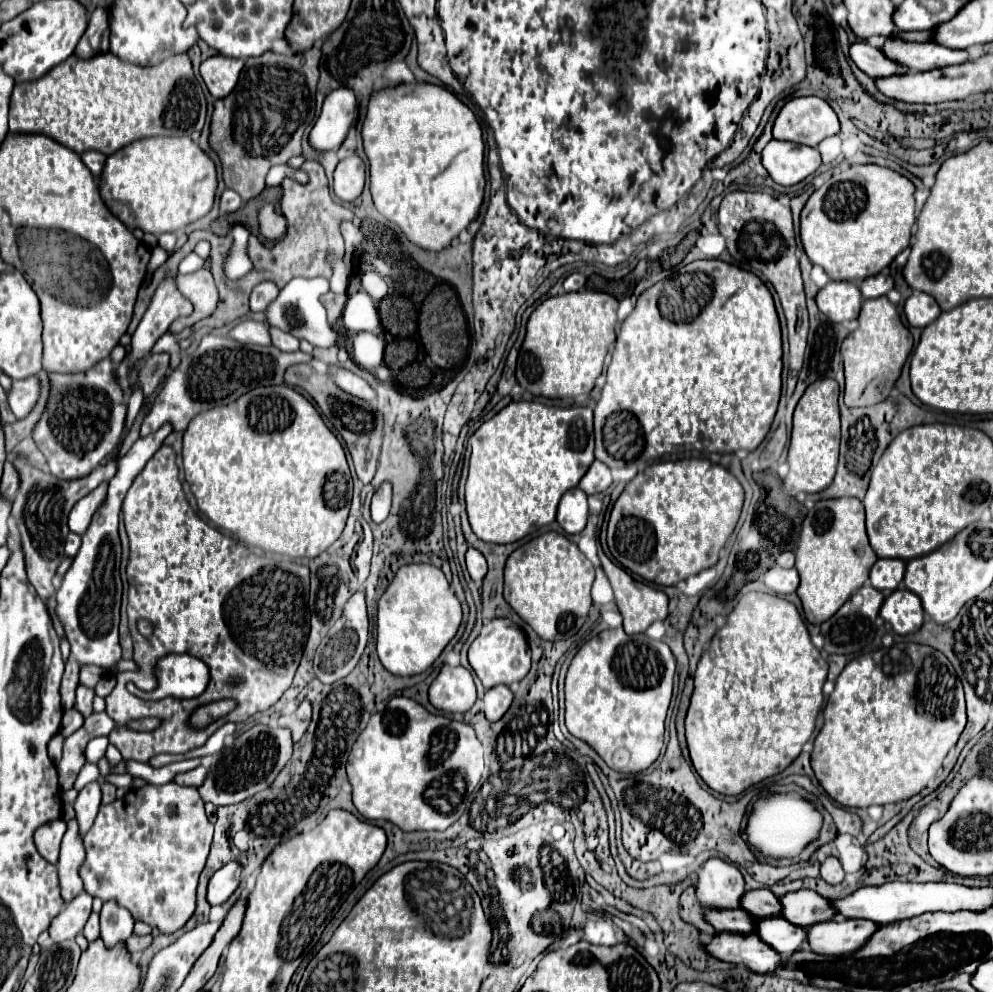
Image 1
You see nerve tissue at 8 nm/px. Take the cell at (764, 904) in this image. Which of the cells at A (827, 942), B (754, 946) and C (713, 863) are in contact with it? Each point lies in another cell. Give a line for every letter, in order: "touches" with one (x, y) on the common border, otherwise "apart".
A: apart
B: apart
C: touches (740, 898)

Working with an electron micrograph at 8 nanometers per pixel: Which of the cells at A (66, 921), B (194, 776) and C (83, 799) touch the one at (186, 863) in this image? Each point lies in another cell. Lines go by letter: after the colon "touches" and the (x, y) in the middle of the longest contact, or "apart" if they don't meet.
A: touches (88, 893)
B: touches (185, 785)
C: touches (93, 821)

